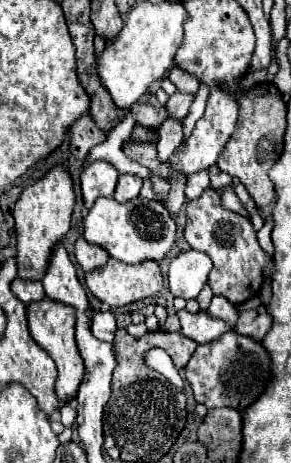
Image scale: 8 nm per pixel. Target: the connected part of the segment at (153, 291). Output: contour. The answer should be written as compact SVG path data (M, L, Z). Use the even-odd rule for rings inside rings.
M109 259L105 267L85 275L85 285L93 293L93 297L97 297L101 303L107 303L111 307L125 307L139 299L157 297L157 293L163 287L163 275L161 275L159 263L155 261L147 261L139 265L125 265L125 263L119 263L117 259Z

